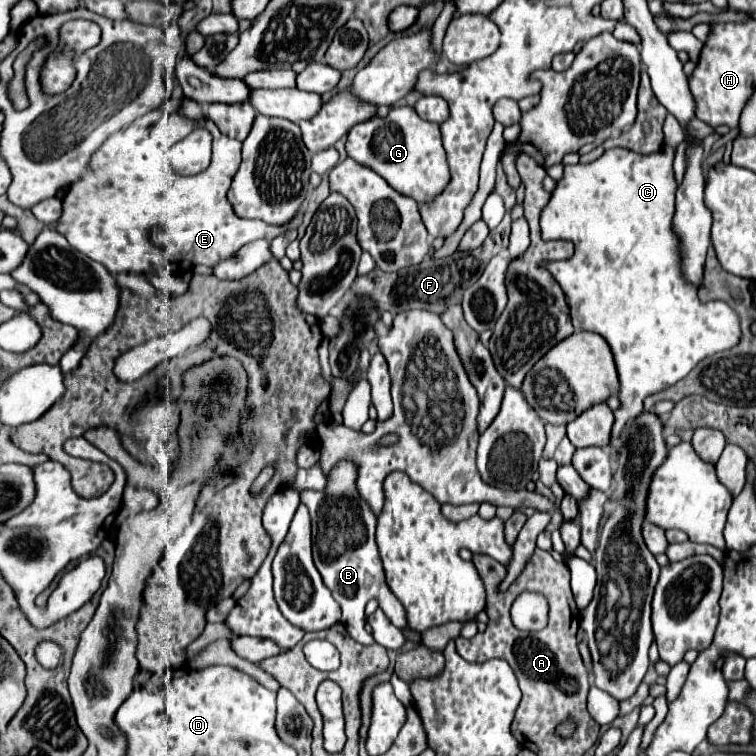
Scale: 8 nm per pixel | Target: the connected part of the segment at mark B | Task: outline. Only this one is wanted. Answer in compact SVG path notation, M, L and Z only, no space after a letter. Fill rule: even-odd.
M337 464L331 478L327 480L329 484L325 492L317 492L317 490L301 492L301 500L303 504L307 504L313 522L313 560L317 570L323 576L323 582L333 592L335 600L343 610L341 622L349 630L349 636L363 646L371 646L375 644L375 638L365 630L367 600L377 598L379 608L399 630L409 630L407 612L385 584L385 574L375 544L377 518L355 492L355 466Z

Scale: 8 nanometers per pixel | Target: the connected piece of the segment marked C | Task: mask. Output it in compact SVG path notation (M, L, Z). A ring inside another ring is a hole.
M665 146L661 152L657 154L635 154L631 150L625 148L611 148L607 150L601 158L597 158L591 164L575 164L575 166L565 166L565 174L563 178L557 182L555 192L551 194L551 200L547 204L547 208L543 210L541 216L541 236L543 240L571 240L575 244L575 254L569 260L561 260L561 262L547 262L547 270L555 276L555 280L561 284L569 308L571 308L571 320L575 330L587 330L587 332L597 332L601 334L607 344L613 350L615 356L615 364L617 364L617 372L619 372L619 382L621 382L621 408L615 412L615 424L613 424L613 438L619 436L623 424L631 418L637 416L637 412L643 410L643 400L649 394L661 392L669 386L673 386L677 380L685 378L701 360L723 352L731 346L735 346L739 342L741 330L739 330L739 320L735 316L735 312L725 304L725 302L703 302L697 296L697 286L691 284L685 276L683 276L683 256L681 256L681 238L675 236L673 226L673 214L675 214L675 190L677 190L677 182L673 178L673 154L675 150Z

